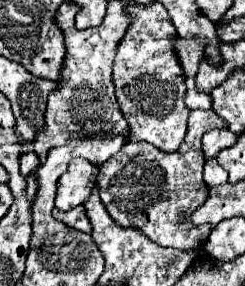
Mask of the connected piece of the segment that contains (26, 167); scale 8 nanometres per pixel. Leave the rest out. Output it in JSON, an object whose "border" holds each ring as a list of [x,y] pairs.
{"border":[[[34,152],[22,154],[22,158],[20,158],[20,172],[22,172],[22,176],[28,176],[38,166],[40,166],[40,160],[38,160],[38,156]]]}

